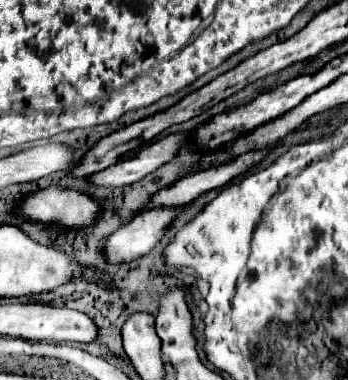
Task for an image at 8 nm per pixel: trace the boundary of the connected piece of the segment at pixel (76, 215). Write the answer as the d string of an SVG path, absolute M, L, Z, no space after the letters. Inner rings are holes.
M48 188L28 196L22 202L22 212L38 222L54 222L60 226L88 226L96 224L100 206L78 190Z

